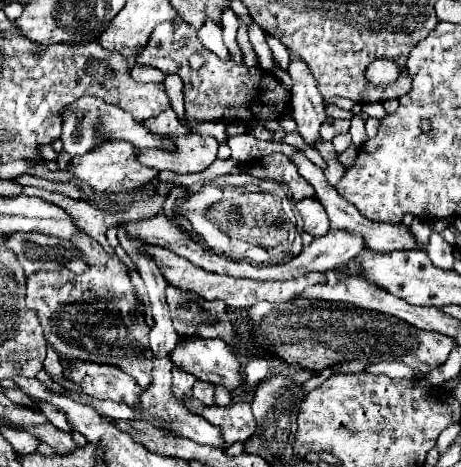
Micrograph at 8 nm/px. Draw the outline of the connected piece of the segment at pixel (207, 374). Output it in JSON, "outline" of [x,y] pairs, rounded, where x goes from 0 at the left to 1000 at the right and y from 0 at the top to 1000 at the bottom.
{"outline":[[[390,722],[373,756],[373,777],[425,803],[434,816],[486,824],[495,837],[512,837],[529,820],[521,773],[482,726]]]}

